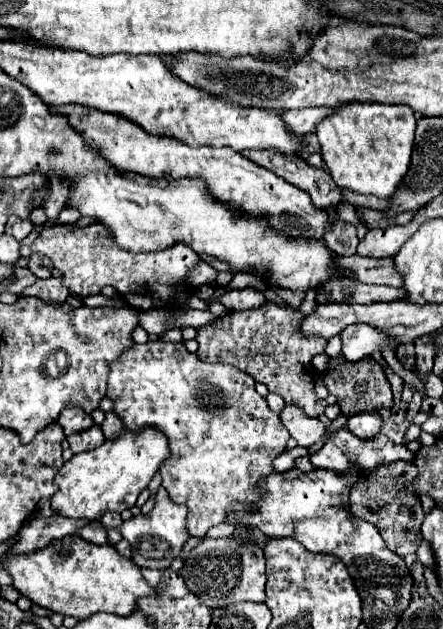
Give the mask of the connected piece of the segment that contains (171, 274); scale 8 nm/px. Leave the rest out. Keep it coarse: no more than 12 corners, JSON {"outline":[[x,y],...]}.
{"outline":[[100,224],[46,226],[30,246],[80,298],[114,286],[136,310],[178,308],[200,256],[120,250]]}

